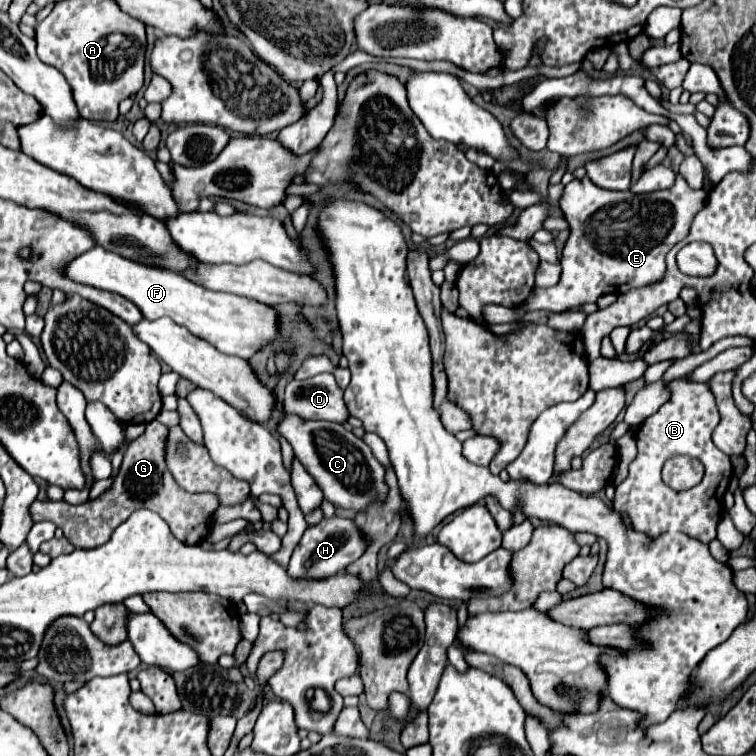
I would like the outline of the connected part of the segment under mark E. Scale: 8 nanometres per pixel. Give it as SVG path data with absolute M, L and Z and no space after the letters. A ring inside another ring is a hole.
M677 174L671 188L649 194L601 190L587 176L581 180L575 178L563 188L563 196L559 198L561 212L571 230L561 254L561 280L557 286L533 288L523 302L523 310L565 312L595 302L603 294L621 294L629 288L661 280L667 252L687 236L691 220L705 202L707 192L689 188L681 174Z

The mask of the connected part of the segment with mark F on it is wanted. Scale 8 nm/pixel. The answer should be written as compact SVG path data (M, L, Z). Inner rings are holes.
M93 246L91 250L73 258L63 268L63 274L77 284L85 284L85 286L91 286L97 290L121 294L123 298L137 304L139 310L143 312L143 316L149 320L169 316L173 322L177 322L179 326L185 326L191 334L195 334L199 338L205 338L205 334L213 330L215 340L233 342L233 346L227 346L227 344L217 346L217 350L221 350L221 352L233 352L235 356L239 356L241 344L249 342L249 358L251 358L261 348L261 344L275 340L275 336L277 336L277 316L275 316L275 310L271 310L269 306L265 306L257 300L251 300L251 298L205 290L203 286L197 286L197 284L189 282L187 278L181 278L177 272L121 258L119 254L107 252L101 246ZM235 318L263 318L263 334L261 332L255 334L251 330L249 340L241 340L239 334L245 334L241 324L245 324L245 322L237 322Z

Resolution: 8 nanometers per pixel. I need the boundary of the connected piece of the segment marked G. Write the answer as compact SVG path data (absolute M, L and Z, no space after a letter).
M153 420L145 424L145 432L133 440L123 456L119 472L113 476L113 484L107 492L103 492L99 498L89 500L81 506L69 506L67 502L51 502L51 500L35 500L29 506L29 514L33 522L51 520L55 526L59 526L65 534L65 538L75 548L97 548L109 540L109 534L125 522L135 510L147 508L157 512L169 526L171 532L187 546L197 546L205 540L205 536L211 530L213 514L219 508L219 498L215 494L203 492L203 494L191 494L185 492L169 474L165 464L165 442L167 442L169 428L163 426L159 420Z

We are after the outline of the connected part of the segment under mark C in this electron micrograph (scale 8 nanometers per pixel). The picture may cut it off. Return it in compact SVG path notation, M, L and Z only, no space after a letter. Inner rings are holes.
M283 414L277 430L281 436L287 438L287 442L293 446L295 458L305 466L305 470L309 470L309 474L323 490L325 498L335 506L357 512L363 510L369 502L385 498L385 468L377 462L377 458L373 458L371 448L343 424L301 420Z

